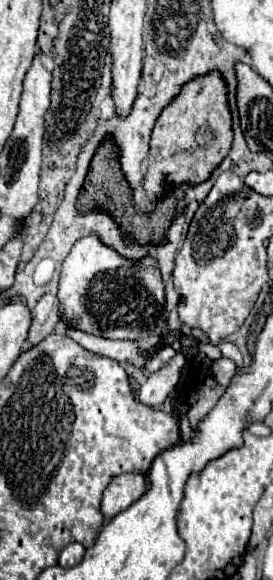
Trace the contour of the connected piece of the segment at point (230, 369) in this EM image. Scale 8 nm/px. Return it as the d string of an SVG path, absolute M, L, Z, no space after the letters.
M219 358L217 362L213 362L213 376L217 382L221 382L223 386L227 386L235 374L235 364L227 358Z

